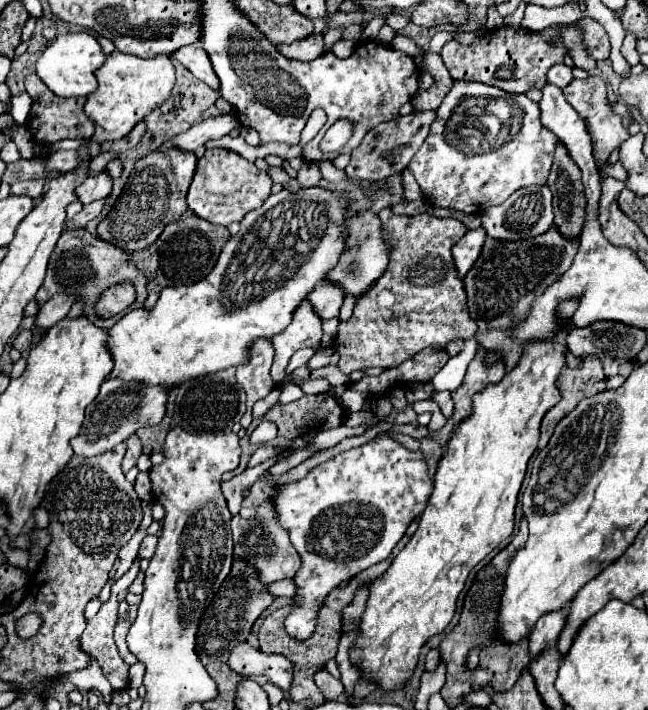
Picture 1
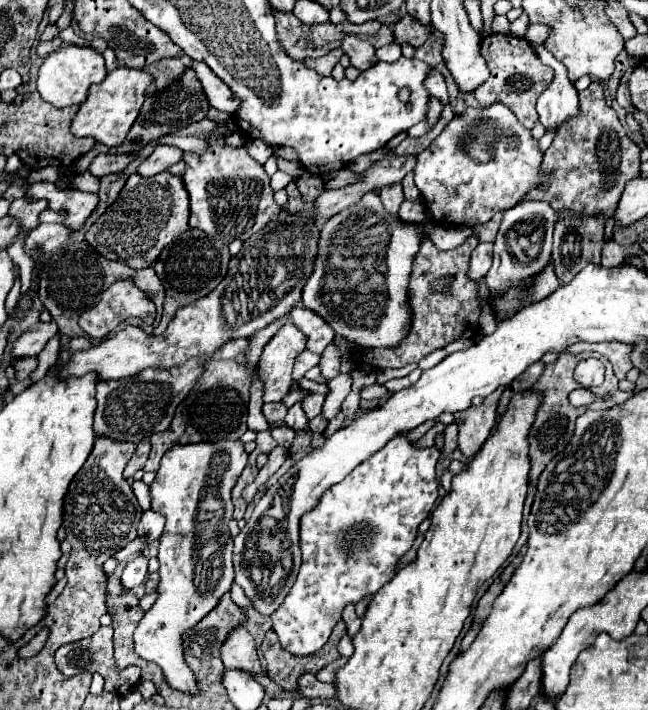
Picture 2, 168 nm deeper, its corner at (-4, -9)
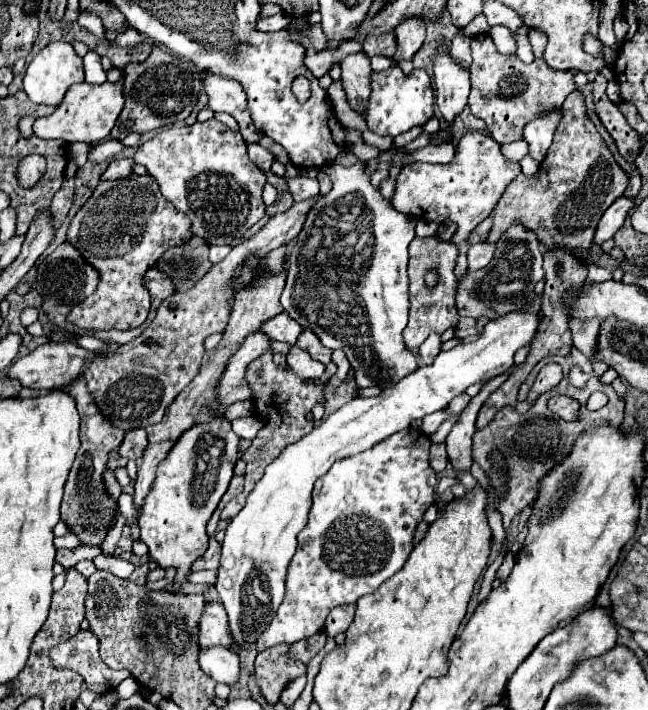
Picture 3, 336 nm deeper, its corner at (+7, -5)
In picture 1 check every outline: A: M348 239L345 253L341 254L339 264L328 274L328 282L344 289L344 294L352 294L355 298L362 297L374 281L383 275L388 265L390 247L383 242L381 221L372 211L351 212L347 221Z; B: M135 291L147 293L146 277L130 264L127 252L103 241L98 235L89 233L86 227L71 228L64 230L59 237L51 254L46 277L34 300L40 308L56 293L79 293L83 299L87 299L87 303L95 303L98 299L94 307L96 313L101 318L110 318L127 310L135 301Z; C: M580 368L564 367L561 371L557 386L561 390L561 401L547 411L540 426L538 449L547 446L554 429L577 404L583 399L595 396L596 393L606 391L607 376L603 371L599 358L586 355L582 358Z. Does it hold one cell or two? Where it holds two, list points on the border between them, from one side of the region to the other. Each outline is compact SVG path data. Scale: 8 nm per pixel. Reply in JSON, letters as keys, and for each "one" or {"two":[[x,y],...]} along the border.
{"A":"one","B":{"two":[[135,290],[125,281],[114,284],[98,299]]},"C":"one"}

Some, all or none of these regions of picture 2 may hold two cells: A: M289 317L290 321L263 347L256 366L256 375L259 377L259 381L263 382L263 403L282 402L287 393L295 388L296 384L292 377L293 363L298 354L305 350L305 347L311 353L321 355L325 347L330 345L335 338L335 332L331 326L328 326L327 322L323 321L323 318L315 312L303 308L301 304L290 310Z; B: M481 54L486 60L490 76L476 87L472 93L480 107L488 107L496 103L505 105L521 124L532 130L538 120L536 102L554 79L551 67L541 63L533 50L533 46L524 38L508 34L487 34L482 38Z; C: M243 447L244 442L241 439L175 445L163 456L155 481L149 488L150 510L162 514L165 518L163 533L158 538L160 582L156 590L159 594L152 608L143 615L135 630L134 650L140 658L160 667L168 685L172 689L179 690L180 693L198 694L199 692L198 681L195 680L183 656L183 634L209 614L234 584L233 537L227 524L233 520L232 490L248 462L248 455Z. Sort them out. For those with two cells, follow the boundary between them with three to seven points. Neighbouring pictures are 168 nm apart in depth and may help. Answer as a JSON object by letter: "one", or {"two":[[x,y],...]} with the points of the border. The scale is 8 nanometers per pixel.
{"A":{"two":[[290,320],[304,336],[306,346]]},"B":"one","C":"one"}

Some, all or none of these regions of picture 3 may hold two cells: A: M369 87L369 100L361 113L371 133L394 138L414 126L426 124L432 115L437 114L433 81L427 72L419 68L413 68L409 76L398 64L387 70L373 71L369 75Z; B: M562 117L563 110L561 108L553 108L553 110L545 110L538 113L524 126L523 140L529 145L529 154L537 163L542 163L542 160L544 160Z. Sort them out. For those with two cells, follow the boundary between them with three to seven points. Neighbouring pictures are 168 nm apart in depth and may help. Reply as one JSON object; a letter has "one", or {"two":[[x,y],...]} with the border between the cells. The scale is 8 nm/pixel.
{"A":"one","B":"one"}

